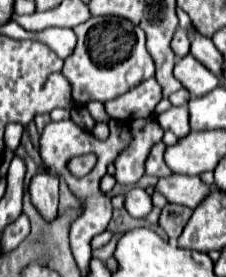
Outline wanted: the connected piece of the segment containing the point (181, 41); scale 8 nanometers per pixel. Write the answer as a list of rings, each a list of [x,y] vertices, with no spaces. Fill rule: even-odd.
[[[178,28],[176,34],[174,34],[174,38],[172,38],[172,50],[174,50],[174,54],[178,58],[186,56],[188,50],[190,50],[190,38],[188,38],[188,34],[182,28]]]

